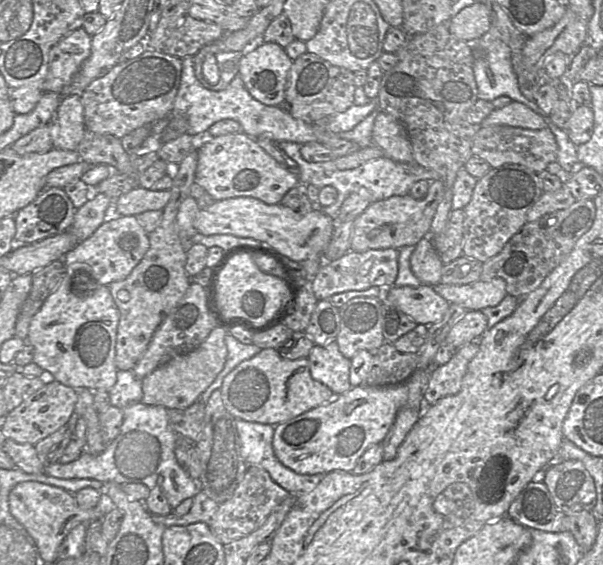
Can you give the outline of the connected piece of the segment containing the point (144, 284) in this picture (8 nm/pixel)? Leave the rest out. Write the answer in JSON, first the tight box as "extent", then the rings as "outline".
{"extent":[107,148,197,371],"outline":[[[194,148],[173,171],[169,171],[168,175],[173,179],[171,197],[162,210],[160,223],[149,233],[149,249],[124,280],[107,286],[120,313],[115,346],[115,365],[118,370],[132,371],[156,329],[179,304],[191,284],[185,271],[186,249],[178,233],[176,216],[181,202],[189,195],[190,186],[194,183],[197,160],[197,150]]]}

